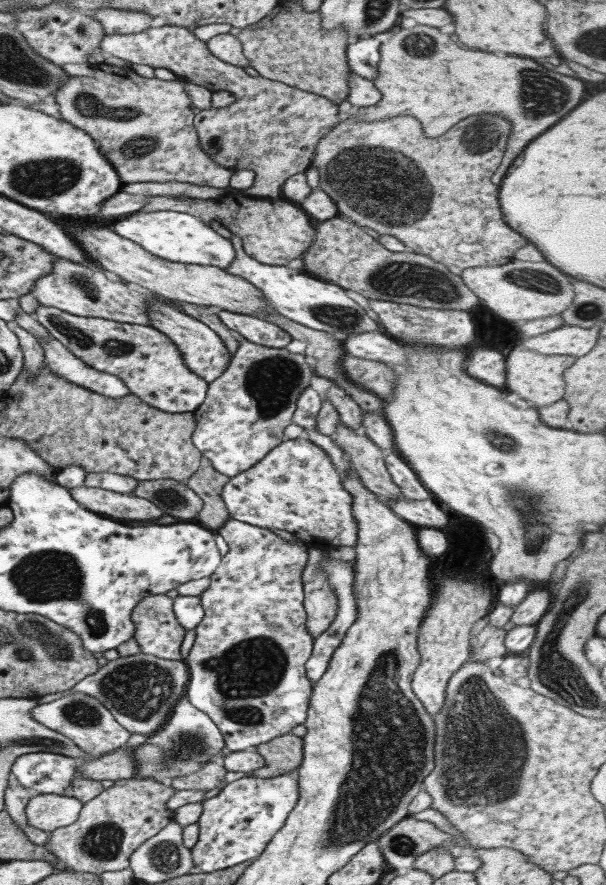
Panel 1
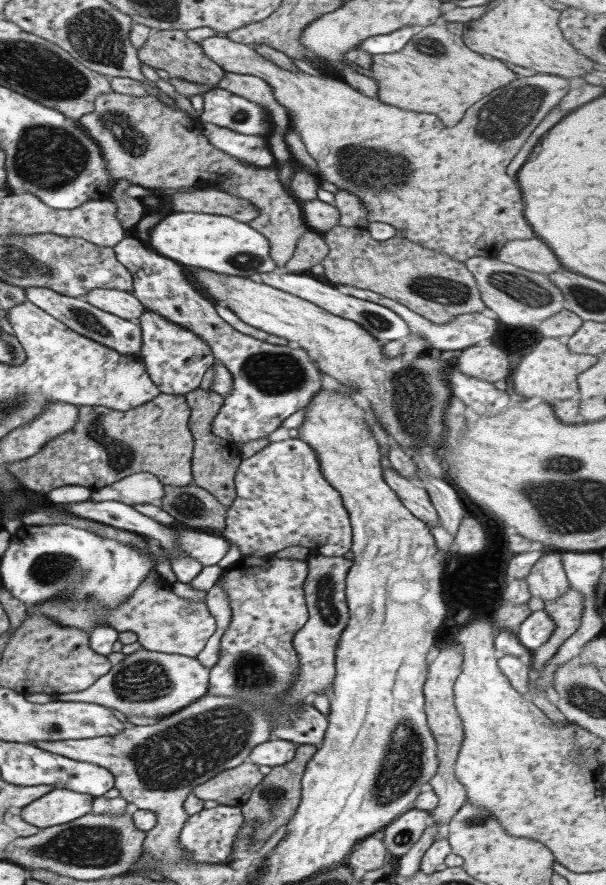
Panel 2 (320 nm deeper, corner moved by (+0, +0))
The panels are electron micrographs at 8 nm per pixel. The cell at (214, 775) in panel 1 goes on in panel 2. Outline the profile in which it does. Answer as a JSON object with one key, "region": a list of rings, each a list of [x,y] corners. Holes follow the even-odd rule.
{"region":[[[246,760],[239,766],[219,772],[209,781],[195,786],[191,793],[202,801],[215,800],[219,805],[240,807],[248,799],[252,788],[263,779],[264,775],[257,767]]]}

